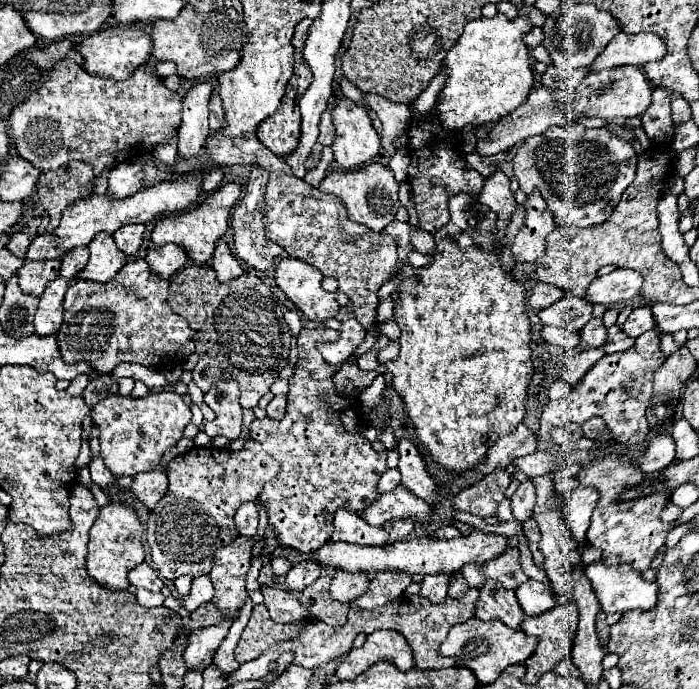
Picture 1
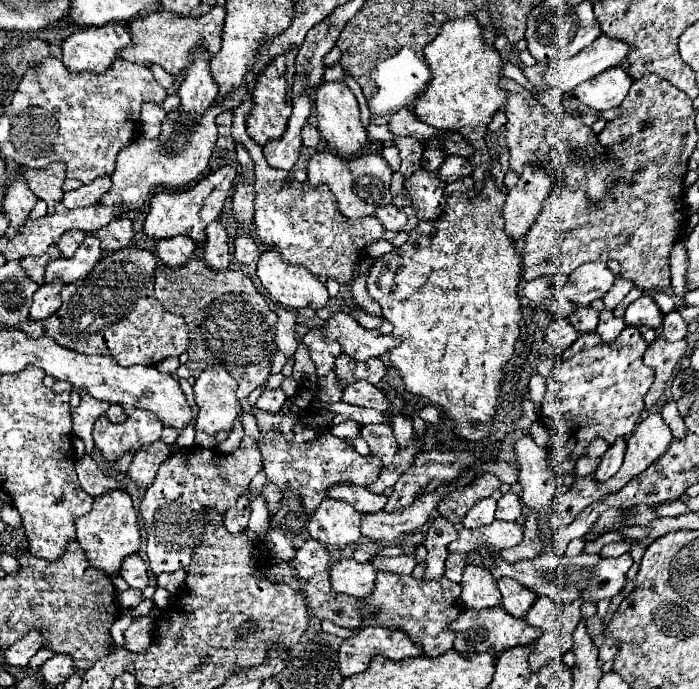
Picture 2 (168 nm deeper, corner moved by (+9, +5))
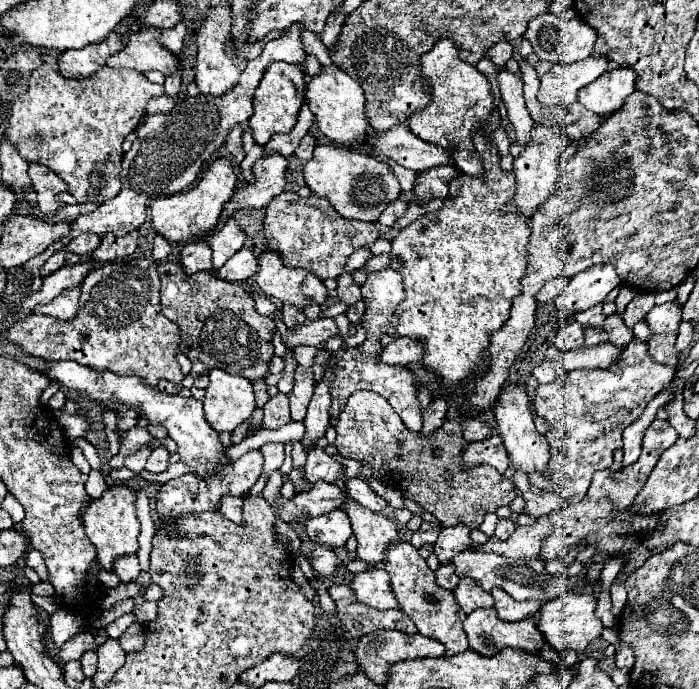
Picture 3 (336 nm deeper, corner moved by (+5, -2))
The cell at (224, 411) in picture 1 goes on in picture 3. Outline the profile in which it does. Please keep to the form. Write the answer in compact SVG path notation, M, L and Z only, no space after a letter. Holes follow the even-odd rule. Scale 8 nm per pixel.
M222 369L208 373L210 385L206 387L204 417L220 431L234 431L242 421L250 419L256 407L256 395L252 383L246 377L230 375Z

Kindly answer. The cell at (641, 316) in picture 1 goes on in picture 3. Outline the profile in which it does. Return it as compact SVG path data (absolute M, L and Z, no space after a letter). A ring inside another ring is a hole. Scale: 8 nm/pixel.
M680 301L656 305L646 315L646 323L650 325L652 333L672 333L672 331L678 331L680 321L682 321L682 303Z

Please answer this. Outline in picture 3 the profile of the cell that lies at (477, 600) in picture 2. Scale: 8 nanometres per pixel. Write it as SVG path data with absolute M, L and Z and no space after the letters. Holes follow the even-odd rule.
M460 579L458 587L452 591L454 597L456 597L456 603L466 611L466 613L472 613L474 609L478 607L492 607L492 595L482 591L482 587L478 583L472 583L470 579Z

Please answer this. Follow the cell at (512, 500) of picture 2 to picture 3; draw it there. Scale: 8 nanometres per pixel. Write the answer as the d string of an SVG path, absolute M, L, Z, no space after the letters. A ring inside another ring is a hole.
M500 519L500 521L498 521L498 527L496 527L496 531L494 531L494 537L500 539L500 541L506 541L506 539L512 535L514 529L516 529L516 525L514 525L512 519Z

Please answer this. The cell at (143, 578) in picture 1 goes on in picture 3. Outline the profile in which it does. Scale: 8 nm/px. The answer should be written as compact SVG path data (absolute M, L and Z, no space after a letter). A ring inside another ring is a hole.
M122 555L120 559L114 561L114 573L118 575L118 579L120 579L122 583L136 581L138 575L140 575L138 557L136 557L136 555Z

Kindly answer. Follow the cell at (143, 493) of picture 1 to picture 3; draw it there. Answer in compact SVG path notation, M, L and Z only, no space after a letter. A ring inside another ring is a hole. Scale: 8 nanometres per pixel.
M156 447L156 449L152 451L152 455L148 457L146 469L152 471L152 473L162 473L162 471L166 471L166 467L168 467L168 459L170 459L170 453L168 453L164 447Z

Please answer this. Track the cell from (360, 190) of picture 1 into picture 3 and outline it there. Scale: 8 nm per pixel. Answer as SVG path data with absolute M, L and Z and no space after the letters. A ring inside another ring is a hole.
M316 145L314 157L306 161L302 175L310 191L318 197L326 197L344 219L360 219L374 223L378 221L378 215L380 211L384 211L386 203L390 203L402 193L400 183L388 163L340 145Z

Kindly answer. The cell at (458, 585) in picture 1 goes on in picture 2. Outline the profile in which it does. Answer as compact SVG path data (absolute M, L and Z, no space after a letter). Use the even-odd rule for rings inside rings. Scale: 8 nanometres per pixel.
M450 554L446 558L446 572L444 572L444 576L448 576L448 580L452 580L452 582L460 582L464 564L466 564L466 556L464 554Z

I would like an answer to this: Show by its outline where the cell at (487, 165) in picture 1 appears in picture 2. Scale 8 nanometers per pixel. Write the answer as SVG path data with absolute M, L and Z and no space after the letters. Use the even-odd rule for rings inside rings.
M448 156L438 170L440 170L442 176L446 176L448 182L456 182L456 180L466 178L474 172L470 160L464 158L464 156Z

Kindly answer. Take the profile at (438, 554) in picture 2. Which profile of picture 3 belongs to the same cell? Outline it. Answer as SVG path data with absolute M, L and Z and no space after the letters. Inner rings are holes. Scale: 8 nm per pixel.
M458 523L454 527L442 527L438 541L434 543L434 553L438 555L440 563L450 563L454 555L466 551L472 547L470 531L464 523Z

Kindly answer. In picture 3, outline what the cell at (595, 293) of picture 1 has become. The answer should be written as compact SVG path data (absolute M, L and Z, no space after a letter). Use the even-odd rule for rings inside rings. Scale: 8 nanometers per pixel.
M594 265L576 273L554 299L554 304L558 305L558 309L580 313L596 303L602 303L606 295L620 285L622 281L612 265Z

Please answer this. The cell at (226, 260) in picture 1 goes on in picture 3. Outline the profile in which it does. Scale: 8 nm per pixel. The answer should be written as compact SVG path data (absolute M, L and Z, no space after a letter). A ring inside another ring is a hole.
M228 219L228 223L220 231L214 231L208 237L208 243L214 251L214 255L212 255L214 269L220 269L236 251L240 251L244 245L244 239L246 239L246 235L234 219Z

